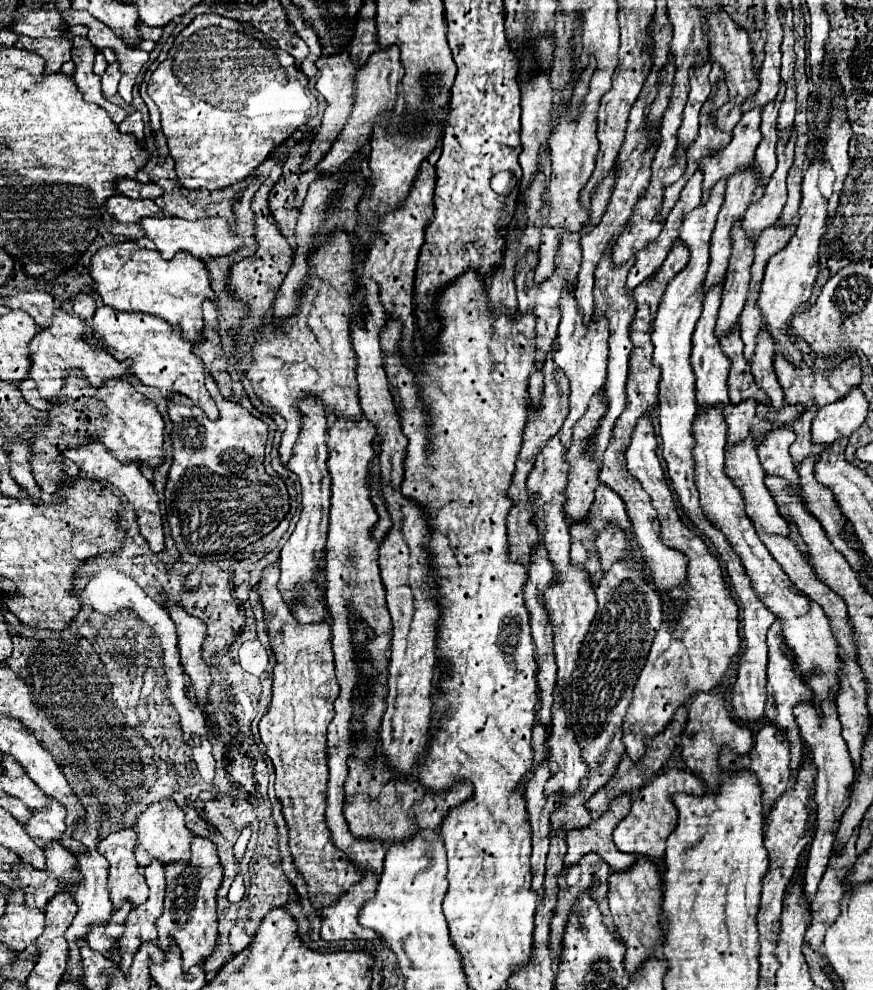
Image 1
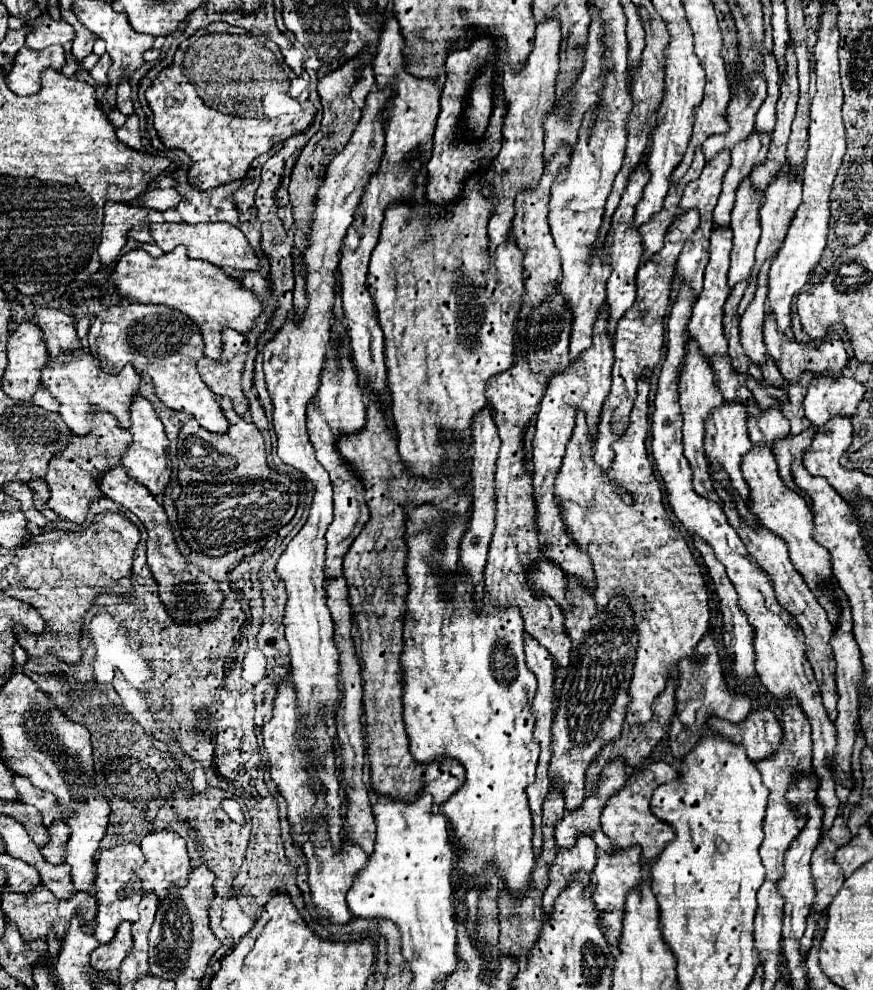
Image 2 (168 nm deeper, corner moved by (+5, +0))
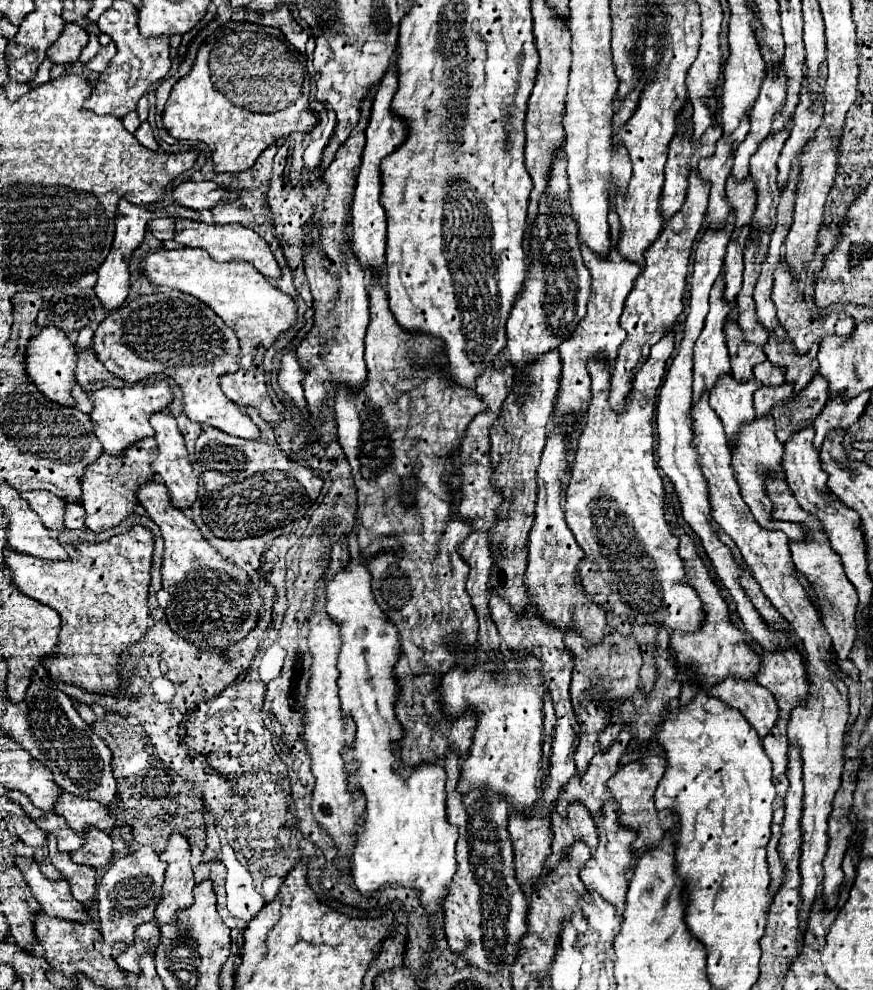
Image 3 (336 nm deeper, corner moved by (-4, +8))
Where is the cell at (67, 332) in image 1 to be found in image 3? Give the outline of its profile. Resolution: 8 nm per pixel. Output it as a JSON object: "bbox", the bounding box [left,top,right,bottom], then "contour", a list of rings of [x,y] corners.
{"bbox":[85,381,173,453],"contour":[[[155,381],[155,383],[133,383],[133,385],[123,385],[123,387],[93,387],[85,391],[87,397],[93,399],[93,411],[91,411],[91,423],[93,423],[93,433],[103,445],[107,453],[123,453],[123,449],[143,437],[151,437],[153,429],[149,425],[149,415],[155,411],[163,411],[173,395],[167,385],[167,381]]]}

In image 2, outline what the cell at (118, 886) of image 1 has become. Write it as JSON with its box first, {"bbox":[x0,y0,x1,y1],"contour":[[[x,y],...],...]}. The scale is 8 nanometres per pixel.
{"bbox":[94,843,144,943],"contour":[[[126,843],[114,849],[104,849],[100,853],[100,859],[96,863],[96,881],[94,881],[94,897],[98,901],[98,913],[96,913],[96,939],[100,943],[110,943],[116,935],[116,929],[122,921],[138,921],[138,903],[142,899],[142,883],[138,875],[134,873],[144,863],[142,849],[136,843]]]}

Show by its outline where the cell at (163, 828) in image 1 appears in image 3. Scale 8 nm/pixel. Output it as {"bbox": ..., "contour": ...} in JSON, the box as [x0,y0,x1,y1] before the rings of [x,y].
{"bbox":[155,833,195,925],"contour":[[[171,833],[159,857],[169,865],[165,871],[163,897],[159,901],[159,907],[155,909],[155,919],[159,925],[163,925],[163,923],[173,923],[175,911],[187,909],[193,903],[195,879],[189,863],[191,847],[183,835]]]}

